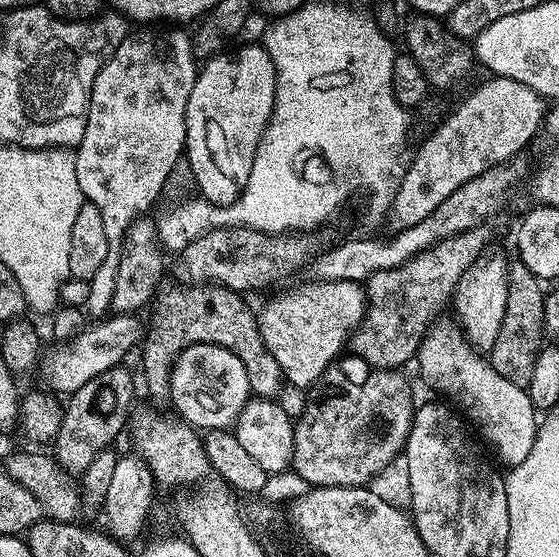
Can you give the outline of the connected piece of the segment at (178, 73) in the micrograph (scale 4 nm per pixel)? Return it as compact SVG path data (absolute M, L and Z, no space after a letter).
M142 28L139 34L134 32L127 33L126 38L120 44L120 48L116 48L116 52L102 65L102 68L96 80L94 87L90 93L90 111L88 112L88 120L84 128L84 136L82 143L76 147L76 180L78 187L82 190L83 199L92 204L96 204L101 218L104 220L104 232L108 235L108 260L104 260L104 264L100 264L100 272L96 272L96 276L91 278L88 283L90 291L86 294L86 306L84 310L91 319L102 320L111 313L110 305L112 304L112 296L116 293L116 268L120 268L120 252L124 244L124 238L131 224L137 222L139 218L149 215L151 212L150 205L157 200L162 194L162 189L166 186L166 181L170 178L170 173L174 170L174 165L178 161L183 161L184 151L186 149L186 109L188 108L188 98L192 96L192 88L198 79L199 63L196 61L194 53L194 44L191 35L185 34L182 28Z

